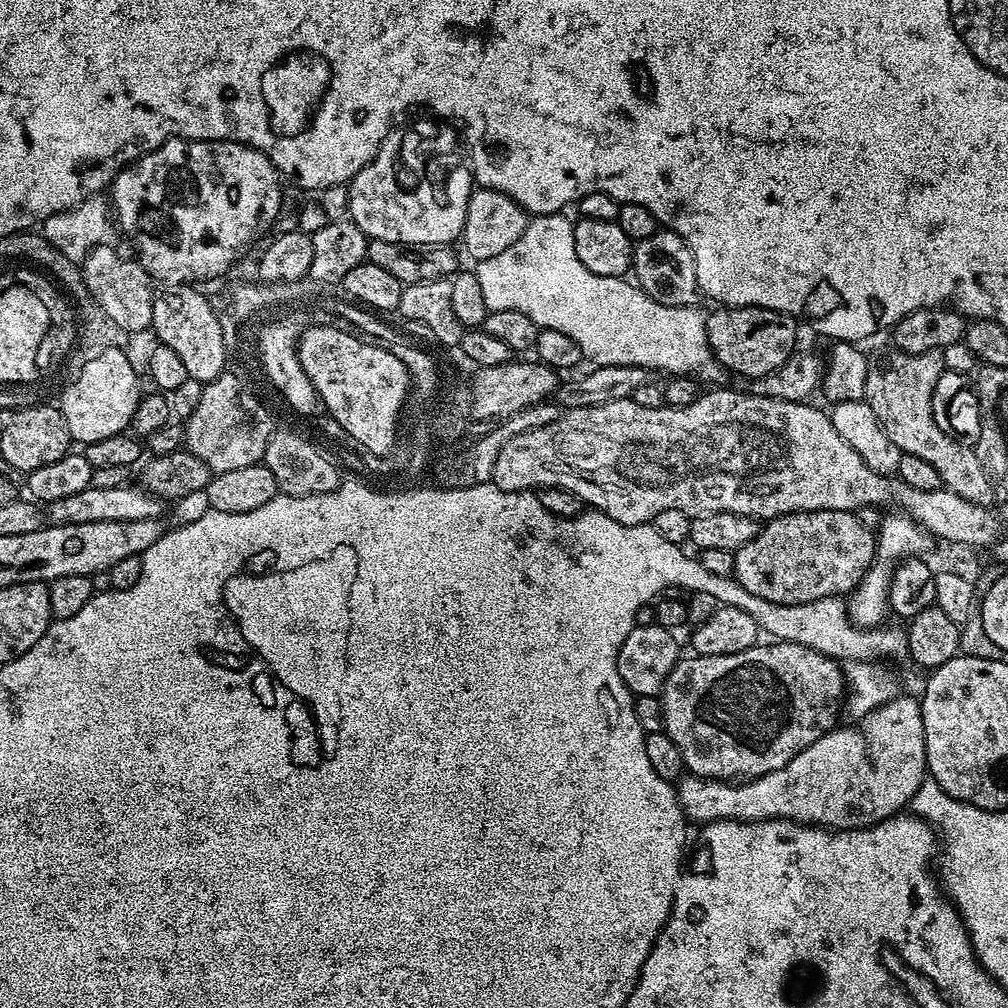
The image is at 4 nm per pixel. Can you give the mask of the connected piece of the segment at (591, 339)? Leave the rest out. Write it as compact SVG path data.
M564 214L533 215L522 238L518 238L514 246L502 250L502 254L497 254L495 258L486 258L475 265L478 286L482 290L482 298L486 298L488 311L518 310L518 314L526 314L526 318L530 318L537 329L562 330L562 334L567 334L574 338L574 342L578 342L584 360L593 360L591 363L596 366L642 366L649 370L657 368L672 376L691 376L693 380L708 386L719 385L723 381L720 379L726 376L726 369L716 361L716 356L708 345L705 313L700 313L696 306L662 306L647 296L631 279L599 276L586 270L586 266L578 262L578 254L574 250L572 226L573 221L567 220Z

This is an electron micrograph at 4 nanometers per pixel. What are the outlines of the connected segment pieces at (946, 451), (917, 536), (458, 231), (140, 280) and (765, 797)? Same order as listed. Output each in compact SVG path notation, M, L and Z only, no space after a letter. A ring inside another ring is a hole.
M899 350L876 352L868 356L864 403L874 410L874 418L886 430L890 442L898 446L900 453L913 455L930 462L940 475L940 483L949 492L958 494L975 504L991 505L994 481L982 470L975 447L967 448L954 438L942 434L938 422L934 422L932 395L938 378L946 371L940 352L906 354Z
M907 518L900 520L885 519L880 525L876 536L876 559L868 568L868 572L862 578L862 582L851 593L847 601L848 614L852 617L852 623L860 628L874 628L885 623L884 615L889 615L888 591L892 585L892 575L896 565L902 560L919 558L922 550L930 547L929 533L920 525ZM929 540L929 541L928 541Z
M424 119L428 120L410 125L401 136L389 135L374 159L348 184L348 216L369 240L385 240L395 244L451 245L461 239L466 222L466 206L474 190L472 169L458 143L457 133L455 136L447 132L444 129L447 127L435 119Z
M112 246L96 248L84 257L82 271L86 290L94 298L94 302L102 306L106 318L110 318L110 322L117 324L125 334L151 329L154 281L139 260L127 260L126 257L119 256L114 249Z
M898 694L893 700L888 700L885 704L880 705L879 708L869 712L867 716L859 721L859 724L860 728L843 728L843 726L833 728L831 732L826 733L822 738L818 738L810 746L803 748L797 756L790 758L790 762L786 762L786 766L782 766L782 770L774 770L770 774L756 776L753 780L729 782L726 780L706 780L702 776L693 776L691 774L685 775L683 779L679 781L678 787L676 788L676 797L680 800L680 808L689 821L778 820L783 818L785 820L795 820L798 824L810 824L833 830L870 828L878 822L889 820L891 816L903 813L905 809L911 805L917 790L924 784L928 771L928 763L926 762L926 738L922 730L922 710L920 709L919 699L917 699L915 695L912 697Z

